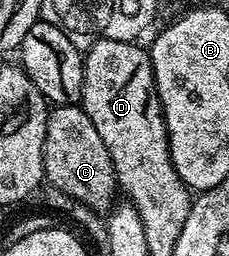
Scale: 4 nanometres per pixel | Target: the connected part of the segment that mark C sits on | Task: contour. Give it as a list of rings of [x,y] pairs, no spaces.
[[[81,105],[54,106],[49,111],[44,136],[44,178],[54,189],[64,192],[89,210],[106,212],[115,205],[114,165],[108,156],[108,148],[104,148],[104,140],[100,140],[100,132],[96,132]]]

